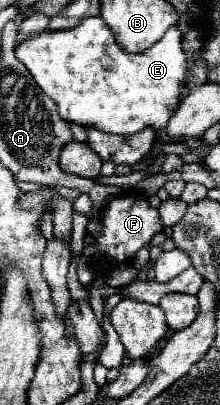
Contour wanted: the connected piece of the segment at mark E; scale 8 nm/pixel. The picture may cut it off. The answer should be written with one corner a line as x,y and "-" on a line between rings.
96,16
96,18
82,20
82,24
72,30
40,32
28,38
16,48
16,58
28,68
28,72
32,74
34,82
42,88
42,92
48,94
52,100
56,100
58,112
66,122
74,122
84,128
96,128
110,134
124,134
124,136
136,134
142,128
152,128
158,140
180,142
188,146
190,152
198,150
200,144
204,142
202,136
182,136
180,140
176,140
174,136
166,134
168,120
176,112
182,100
182,88
186,84
186,70
188,70
188,58
182,50
182,36
178,26
170,28
170,32
166,32
166,36
146,52
126,54
122,52
122,48
114,44
114,32
110,32
106,28
106,22
100,16

